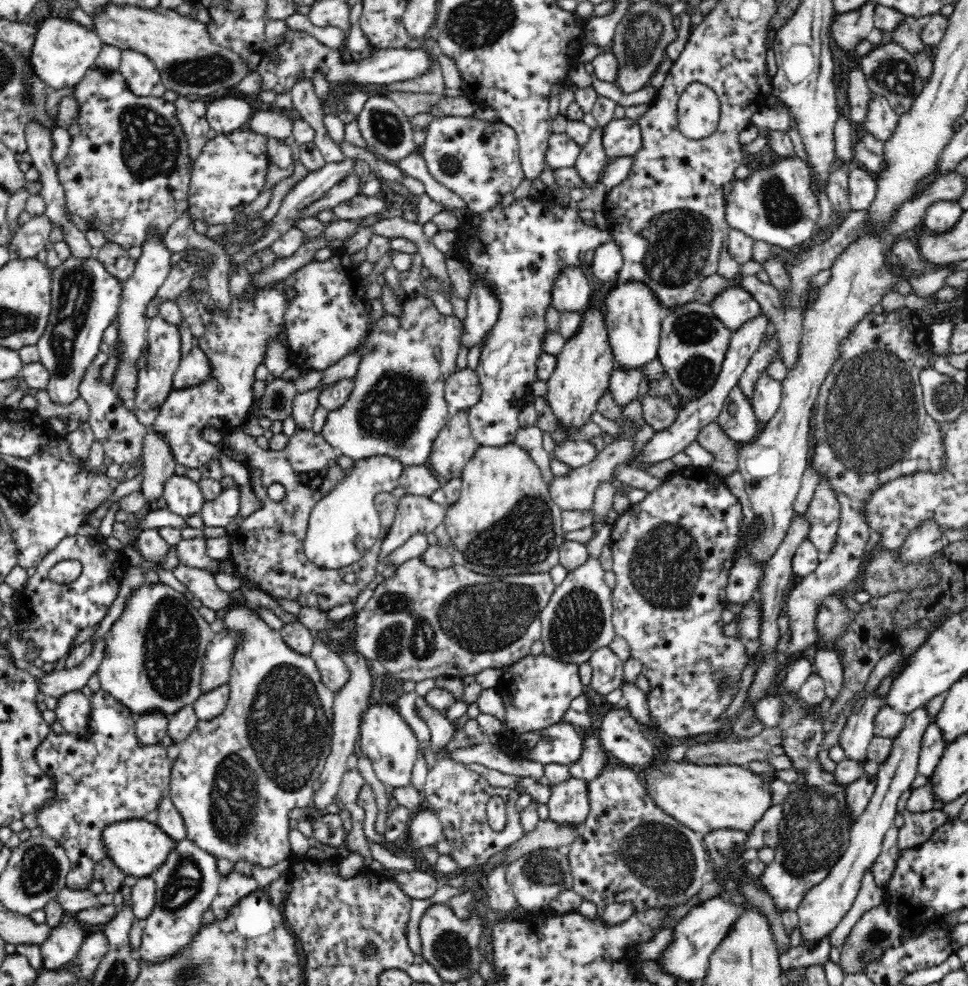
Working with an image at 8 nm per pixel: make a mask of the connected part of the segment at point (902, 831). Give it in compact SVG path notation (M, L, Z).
M904 808L903 815L905 822L898 829L898 857L908 849L916 848L918 845L924 844L932 833L947 823L944 812L940 810L932 810L926 813L910 813Z

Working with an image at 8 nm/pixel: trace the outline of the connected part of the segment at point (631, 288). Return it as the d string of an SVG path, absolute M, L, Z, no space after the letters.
M638 280L617 284L605 296L605 321L615 364L619 368L640 368L657 358L661 320L665 310L652 289Z

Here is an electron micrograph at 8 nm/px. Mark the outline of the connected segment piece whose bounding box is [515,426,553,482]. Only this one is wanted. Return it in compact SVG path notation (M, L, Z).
M538 426L519 427L515 443L530 455L530 459L540 469L545 482L550 482L553 475L550 471L550 454L544 450L544 431Z

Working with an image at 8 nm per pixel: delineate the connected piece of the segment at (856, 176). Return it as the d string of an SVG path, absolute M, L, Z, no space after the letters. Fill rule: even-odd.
M856 165L849 172L850 210L866 210L874 201L877 182L866 168Z

